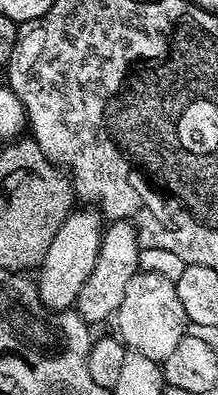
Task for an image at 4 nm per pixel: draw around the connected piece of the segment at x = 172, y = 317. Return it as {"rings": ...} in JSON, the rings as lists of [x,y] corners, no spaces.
{"rings":[[[139,270],[128,281],[120,309],[114,318],[117,336],[131,352],[161,363],[187,334],[189,319],[175,287],[175,280]]]}

